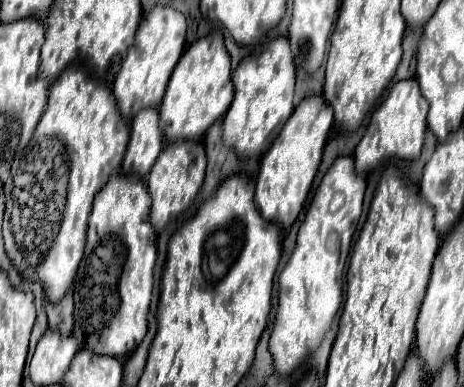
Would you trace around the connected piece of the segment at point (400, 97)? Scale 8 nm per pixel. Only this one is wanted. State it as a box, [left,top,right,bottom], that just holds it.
[355,78,429,174]

